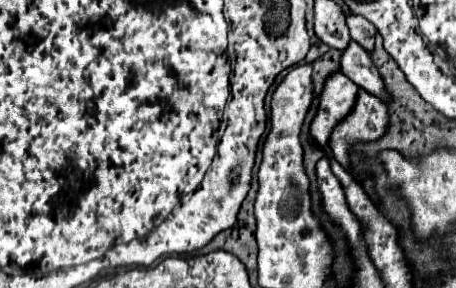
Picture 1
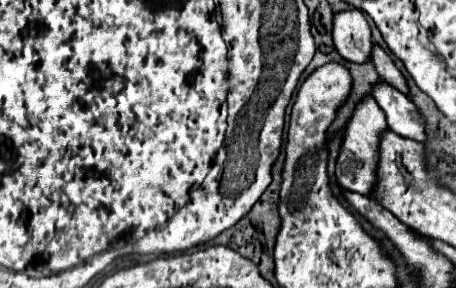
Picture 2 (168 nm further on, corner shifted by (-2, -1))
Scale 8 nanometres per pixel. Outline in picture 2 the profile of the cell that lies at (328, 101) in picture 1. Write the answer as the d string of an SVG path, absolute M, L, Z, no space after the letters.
M364 96L356 104L350 120L344 126L340 154L338 154L338 160L336 160L336 180L340 182L342 188L364 194L364 196L370 194L370 190L374 186L374 180L376 180L374 170L376 170L376 160L378 160L378 154L376 154L378 136L384 130L386 130L384 112L380 110L380 106L376 104L376 100L372 96Z

